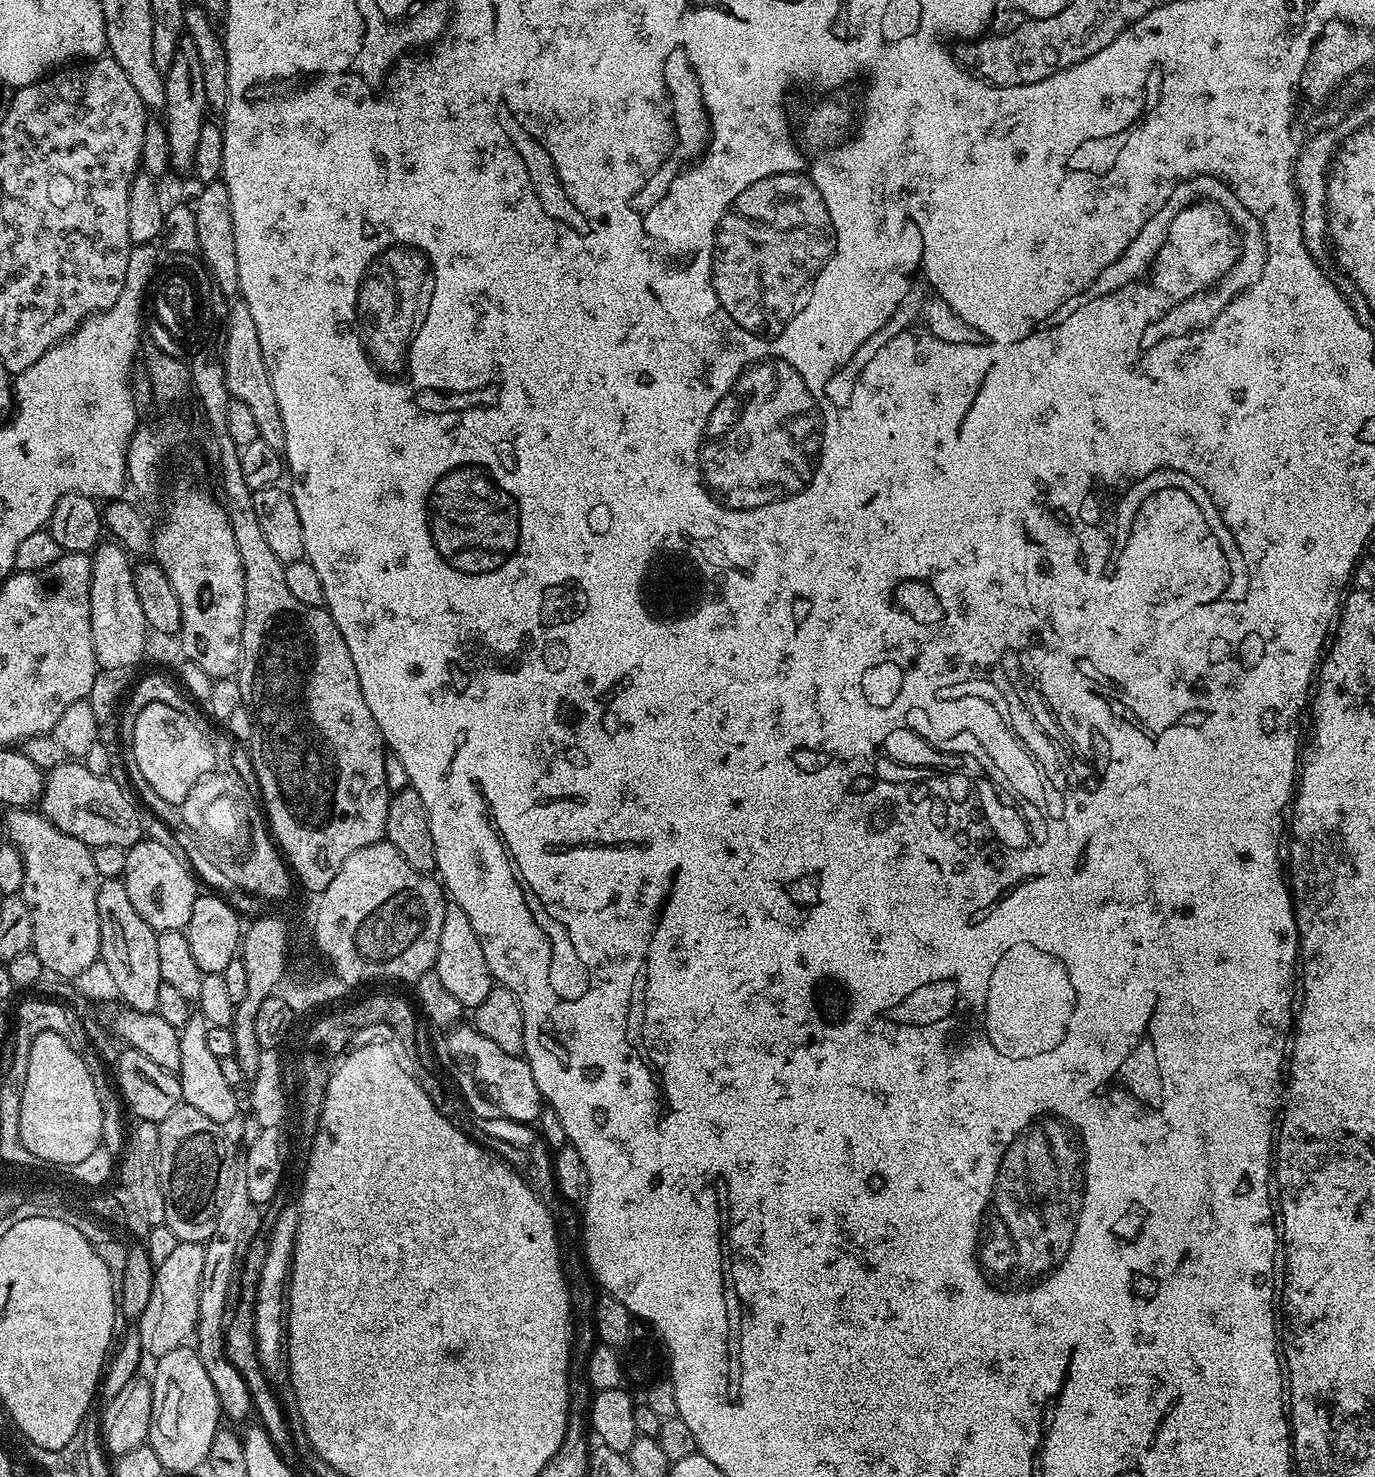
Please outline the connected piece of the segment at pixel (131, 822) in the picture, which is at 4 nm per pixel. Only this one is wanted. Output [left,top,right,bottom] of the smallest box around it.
[39,762,145,849]

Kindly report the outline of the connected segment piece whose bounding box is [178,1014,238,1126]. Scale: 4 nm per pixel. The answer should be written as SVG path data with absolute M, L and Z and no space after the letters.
M194 1014L186 1022L184 1028L179 1029L180 1041L178 1050L182 1050L182 1062L180 1063L180 1098L181 1101L194 1110L199 1110L201 1114L206 1114L210 1122L221 1126L228 1126L228 1123L236 1116L236 1095L237 1089L226 1082L226 1077L222 1075L220 1060L208 1045L208 1029L210 1025L203 1016Z

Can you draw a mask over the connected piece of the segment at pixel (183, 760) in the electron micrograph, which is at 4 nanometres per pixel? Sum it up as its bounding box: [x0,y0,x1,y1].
[132,702,218,806]

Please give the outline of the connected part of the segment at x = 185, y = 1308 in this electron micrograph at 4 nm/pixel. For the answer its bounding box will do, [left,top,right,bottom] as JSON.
[138,1242,203,1358]

